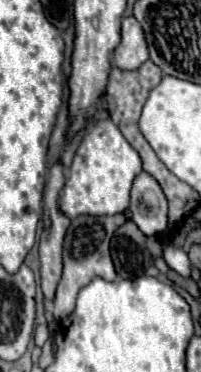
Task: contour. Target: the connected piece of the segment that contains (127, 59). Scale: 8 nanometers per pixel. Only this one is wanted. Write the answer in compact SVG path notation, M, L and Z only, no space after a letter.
M123 18L121 22L121 42L111 54L115 66L121 70L137 70L149 60L143 30L135 18Z

